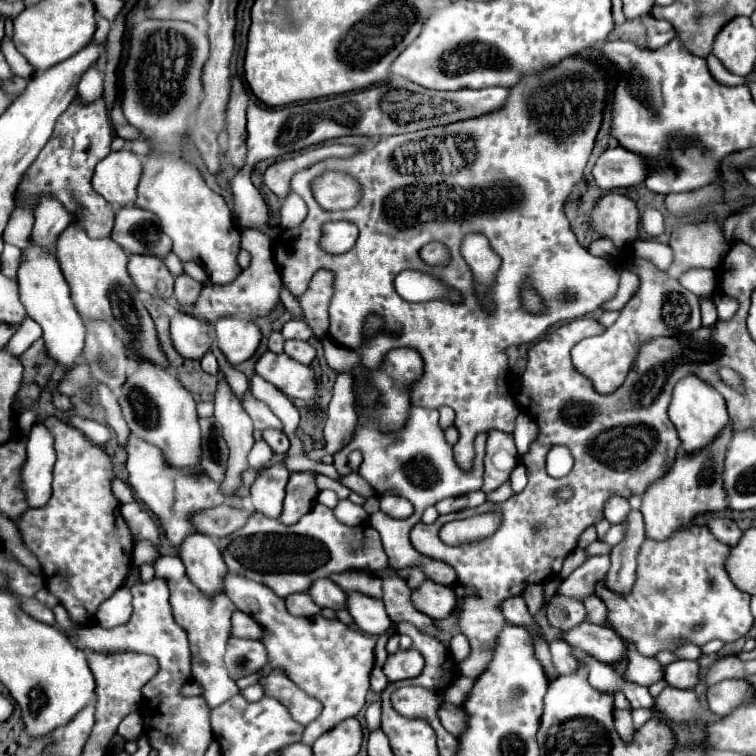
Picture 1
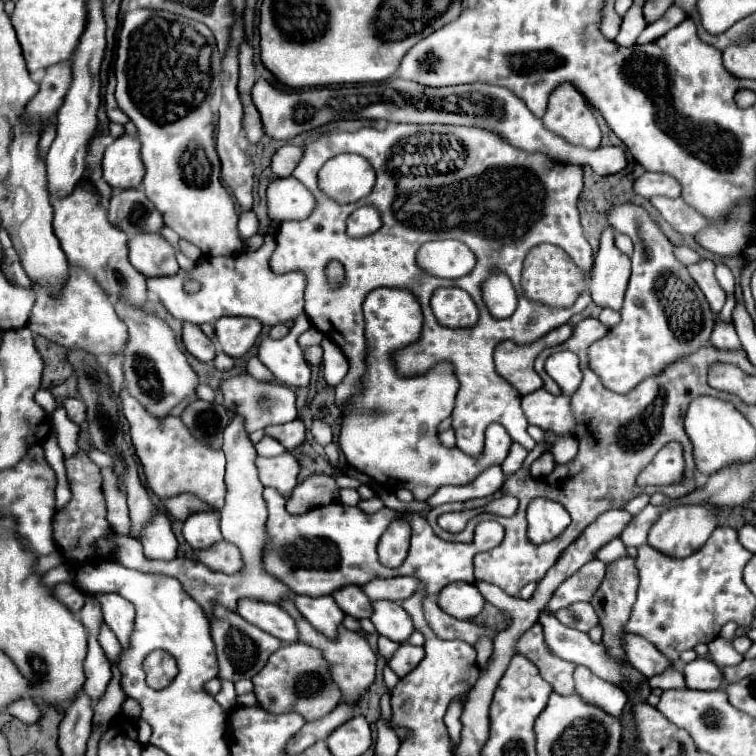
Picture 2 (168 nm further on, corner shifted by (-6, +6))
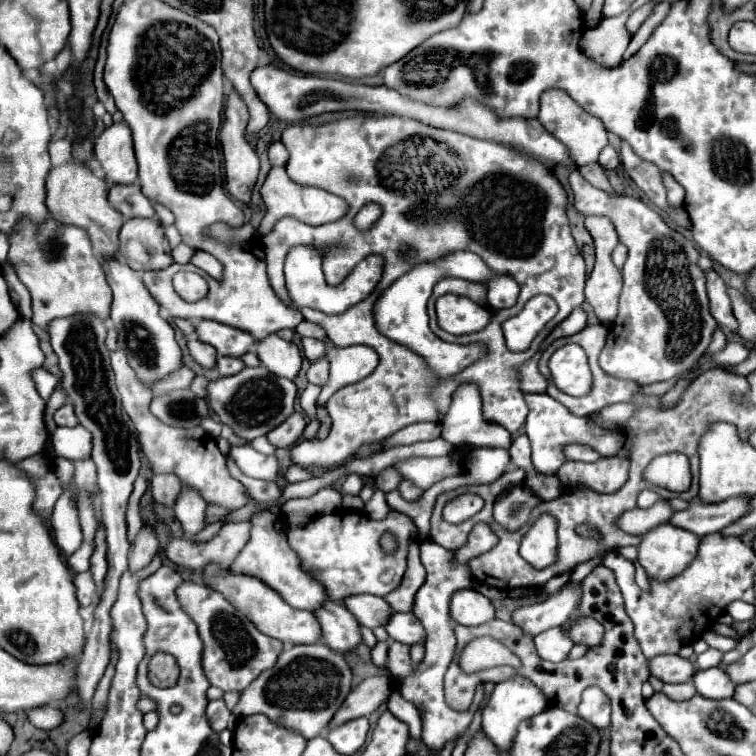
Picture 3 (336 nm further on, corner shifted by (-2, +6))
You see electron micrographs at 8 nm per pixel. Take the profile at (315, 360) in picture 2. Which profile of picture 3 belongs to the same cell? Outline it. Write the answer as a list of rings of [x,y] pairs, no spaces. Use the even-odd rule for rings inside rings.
[[[317,358],[311,362],[307,370],[307,380],[317,386],[323,386],[323,382],[327,382],[327,360],[325,358]]]

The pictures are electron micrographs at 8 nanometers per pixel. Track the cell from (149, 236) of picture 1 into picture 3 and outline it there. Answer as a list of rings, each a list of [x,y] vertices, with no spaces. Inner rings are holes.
[[[113,184],[109,190],[109,202],[125,220],[155,216],[155,208],[147,196],[143,196],[139,184]]]

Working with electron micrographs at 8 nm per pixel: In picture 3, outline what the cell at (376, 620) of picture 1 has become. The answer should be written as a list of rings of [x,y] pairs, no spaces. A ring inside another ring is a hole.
[[[393,612],[385,624],[385,630],[391,640],[397,640],[397,642],[403,642],[409,646],[415,642],[421,642],[425,638],[421,622],[411,612],[407,612],[407,614]]]

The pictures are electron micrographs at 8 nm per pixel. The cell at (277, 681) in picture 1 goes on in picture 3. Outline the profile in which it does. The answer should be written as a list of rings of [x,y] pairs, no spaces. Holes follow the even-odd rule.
[[[321,642],[315,644],[289,644],[281,650],[273,668],[265,670],[243,690],[239,704],[233,708],[235,716],[265,714],[273,722],[299,730],[303,738],[311,740],[327,730],[327,722],[339,710],[351,690],[351,670],[343,654],[327,648]]]

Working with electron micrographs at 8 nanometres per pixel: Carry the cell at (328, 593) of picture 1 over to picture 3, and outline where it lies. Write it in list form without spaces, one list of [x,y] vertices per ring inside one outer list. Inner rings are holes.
[[[355,594],[345,598],[343,602],[345,602],[345,608],[357,618],[357,622],[367,628],[383,626],[383,622],[387,622],[387,614],[391,614],[391,608],[379,596]]]

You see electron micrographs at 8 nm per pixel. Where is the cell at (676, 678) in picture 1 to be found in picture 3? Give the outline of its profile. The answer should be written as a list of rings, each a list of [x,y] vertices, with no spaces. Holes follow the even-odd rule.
[[[707,668],[707,670],[697,670],[691,678],[691,682],[695,684],[697,692],[705,698],[715,698],[715,700],[723,700],[723,698],[731,698],[735,684],[727,678],[725,670],[721,668]]]

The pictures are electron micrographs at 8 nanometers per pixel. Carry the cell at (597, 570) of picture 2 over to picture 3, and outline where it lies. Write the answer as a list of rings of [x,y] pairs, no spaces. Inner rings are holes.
[[[567,582],[559,592],[551,594],[539,606],[531,604],[517,608],[513,612],[513,620],[531,636],[553,626],[563,626],[569,620],[569,616],[579,608],[581,594],[581,582]]]

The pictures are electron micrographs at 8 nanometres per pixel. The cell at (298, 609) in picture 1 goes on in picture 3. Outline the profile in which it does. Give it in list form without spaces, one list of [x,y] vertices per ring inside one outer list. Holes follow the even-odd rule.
[[[329,600],[313,614],[321,626],[321,640],[335,652],[353,650],[363,642],[355,616],[343,604]]]

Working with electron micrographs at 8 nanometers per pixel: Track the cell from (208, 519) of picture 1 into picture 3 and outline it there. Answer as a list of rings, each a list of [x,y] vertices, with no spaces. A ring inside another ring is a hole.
[[[153,476],[151,478],[151,494],[153,494],[153,500],[157,504],[163,504],[163,506],[175,506],[179,494],[181,494],[181,482],[179,478],[175,476]]]

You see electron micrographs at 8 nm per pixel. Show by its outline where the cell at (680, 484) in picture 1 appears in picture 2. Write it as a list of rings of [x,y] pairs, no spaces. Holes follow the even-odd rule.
[[[695,504],[695,506],[675,506],[661,514],[661,518],[653,524],[649,530],[647,544],[661,554],[667,554],[671,558],[687,558],[691,552],[699,550],[703,542],[711,536],[711,532],[719,526],[719,510],[711,504]]]

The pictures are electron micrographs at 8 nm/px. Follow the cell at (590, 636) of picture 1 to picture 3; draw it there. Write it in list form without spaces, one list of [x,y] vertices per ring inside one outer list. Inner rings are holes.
[[[659,654],[649,660],[649,670],[651,670],[651,676],[659,678],[661,682],[681,684],[691,680],[695,666],[677,654]]]

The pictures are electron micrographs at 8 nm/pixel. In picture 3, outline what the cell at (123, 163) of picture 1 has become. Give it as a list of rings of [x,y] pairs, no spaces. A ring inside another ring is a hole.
[[[125,122],[111,124],[95,140],[95,156],[105,170],[105,178],[113,184],[137,182],[137,162],[133,154],[131,130]]]

